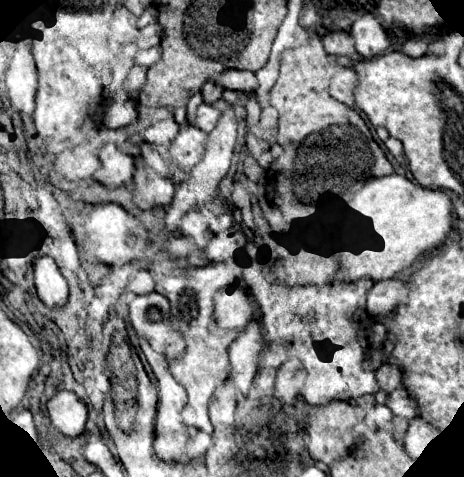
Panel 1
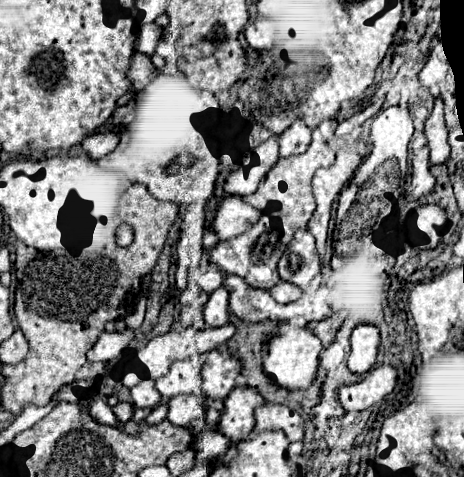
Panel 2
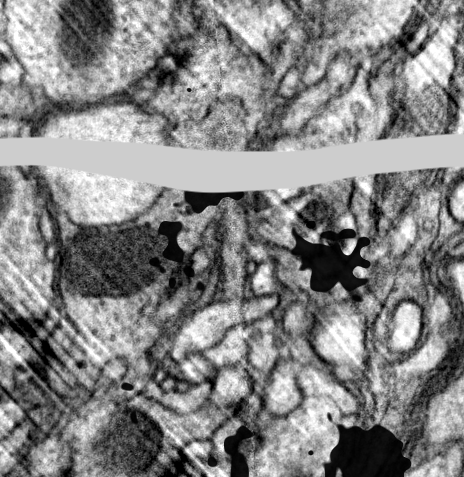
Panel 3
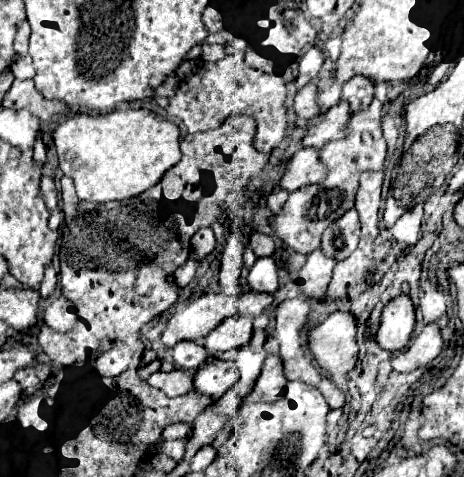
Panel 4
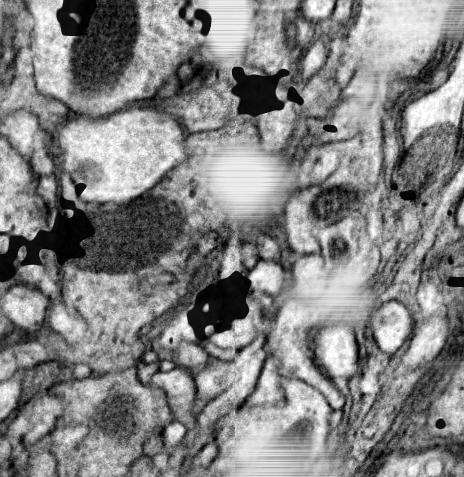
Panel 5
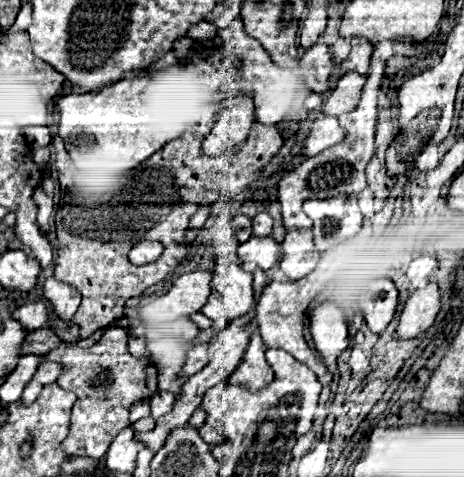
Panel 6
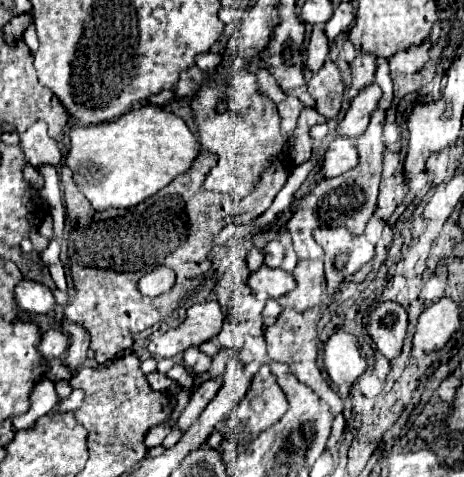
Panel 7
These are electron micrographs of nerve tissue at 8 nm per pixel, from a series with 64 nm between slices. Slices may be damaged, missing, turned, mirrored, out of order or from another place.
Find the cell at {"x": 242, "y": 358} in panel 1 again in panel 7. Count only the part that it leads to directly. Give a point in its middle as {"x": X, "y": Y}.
{"x": 357, "y": 121}

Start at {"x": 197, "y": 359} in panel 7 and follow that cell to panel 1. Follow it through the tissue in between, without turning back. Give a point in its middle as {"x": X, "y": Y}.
{"x": 206, "y": 117}

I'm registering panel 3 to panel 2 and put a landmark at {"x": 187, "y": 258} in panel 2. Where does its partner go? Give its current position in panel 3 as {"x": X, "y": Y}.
{"x": 229, "y": 234}

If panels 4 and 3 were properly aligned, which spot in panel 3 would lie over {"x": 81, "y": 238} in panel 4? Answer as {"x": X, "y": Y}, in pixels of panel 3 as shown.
{"x": 81, "y": 265}

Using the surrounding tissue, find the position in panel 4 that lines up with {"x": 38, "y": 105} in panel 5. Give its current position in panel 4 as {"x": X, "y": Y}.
{"x": 38, "y": 105}

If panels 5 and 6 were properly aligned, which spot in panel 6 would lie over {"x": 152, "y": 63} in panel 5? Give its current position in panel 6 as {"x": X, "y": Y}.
{"x": 148, "y": 33}

